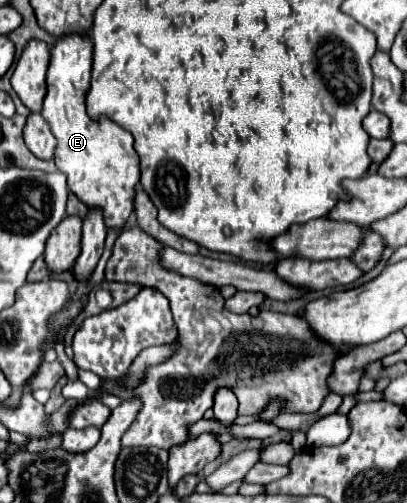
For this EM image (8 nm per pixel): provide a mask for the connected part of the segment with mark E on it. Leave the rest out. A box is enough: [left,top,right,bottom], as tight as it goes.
[41,33,139,227]

